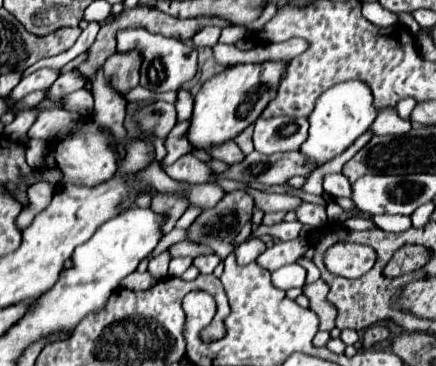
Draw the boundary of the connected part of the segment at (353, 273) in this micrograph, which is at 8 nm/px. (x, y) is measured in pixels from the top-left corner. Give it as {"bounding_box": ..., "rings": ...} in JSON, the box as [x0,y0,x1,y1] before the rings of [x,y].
{"bounding_box":[324,242,376,279],"rings":[[[336,242],[324,254],[324,264],[334,276],[356,279],[371,269],[376,261],[376,253],[369,246],[354,242]]]}

